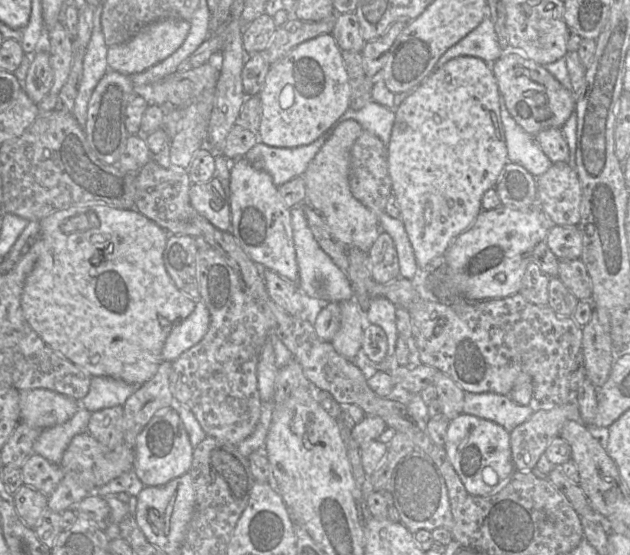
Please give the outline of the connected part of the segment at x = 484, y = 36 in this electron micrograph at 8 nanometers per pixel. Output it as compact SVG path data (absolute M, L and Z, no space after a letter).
M487 16L474 30L450 47L436 62L435 69L458 56L473 56L487 62L491 67L503 55L498 43L494 24Z

